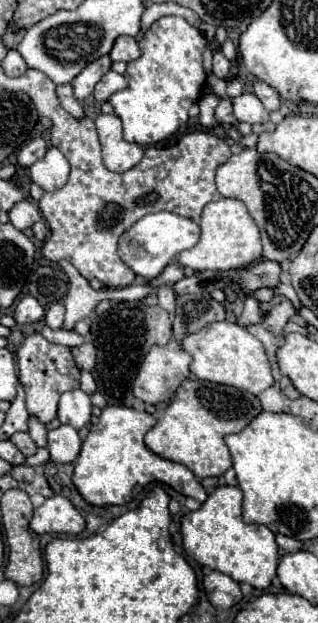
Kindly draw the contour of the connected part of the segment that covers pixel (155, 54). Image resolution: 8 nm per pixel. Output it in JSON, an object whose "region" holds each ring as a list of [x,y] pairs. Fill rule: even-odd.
{"region":[[[164,16],[150,26],[140,40],[142,56],[134,62],[128,62],[124,74],[128,86],[110,98],[116,116],[124,124],[124,140],[140,146],[152,146],[186,124],[188,110],[200,100],[206,84],[202,64],[204,46],[204,36],[184,18]]]}

